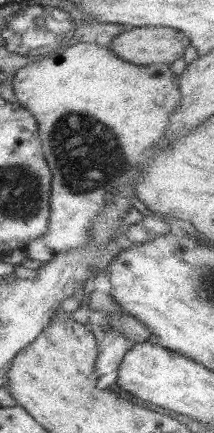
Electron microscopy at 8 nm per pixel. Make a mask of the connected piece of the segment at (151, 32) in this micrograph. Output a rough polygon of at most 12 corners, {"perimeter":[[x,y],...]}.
{"perimeter":[[164,26],[130,28],[109,46],[130,64],[172,64],[191,44]]}

